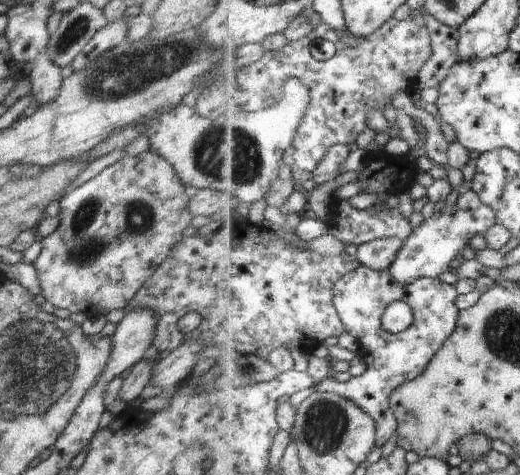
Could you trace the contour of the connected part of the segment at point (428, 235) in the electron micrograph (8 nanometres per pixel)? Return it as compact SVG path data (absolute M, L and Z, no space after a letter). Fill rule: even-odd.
M472 188L465 189L452 206L444 207L434 212L420 227L414 229L413 235L406 239L404 247L400 249L398 258L392 265L391 273L398 279L398 283L410 285L422 277L437 279L443 273L451 271L452 261L459 260L462 250L470 245L473 236L486 235L494 225L498 224L498 213L494 207L486 205Z

